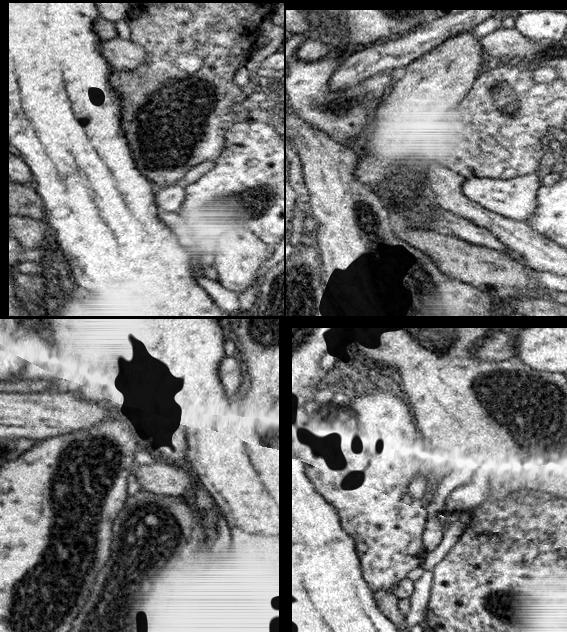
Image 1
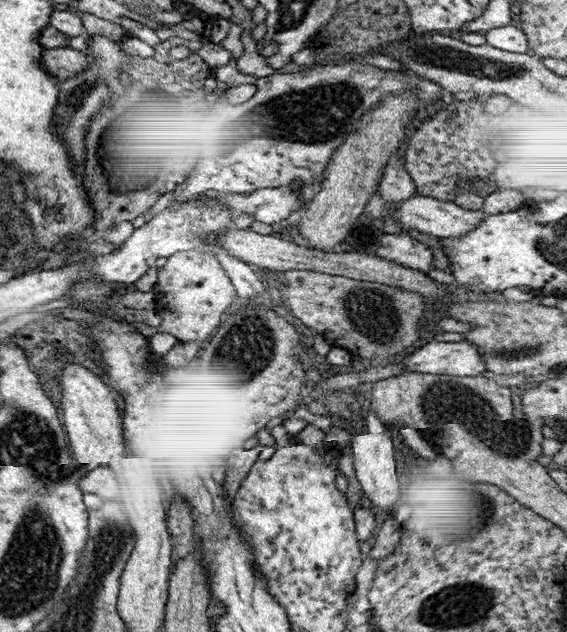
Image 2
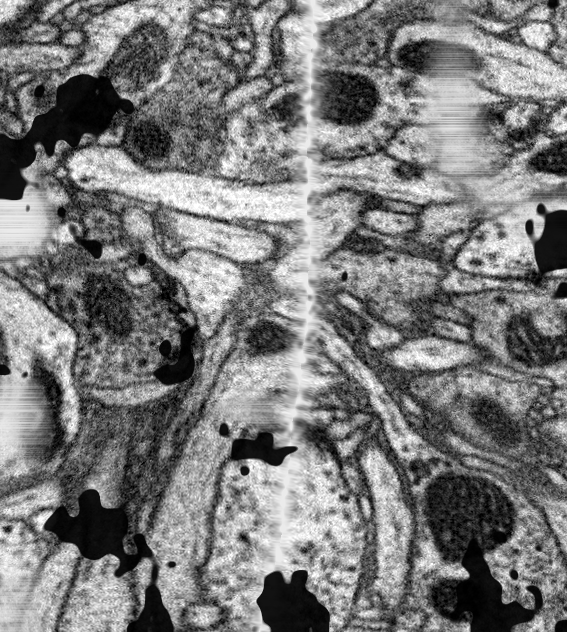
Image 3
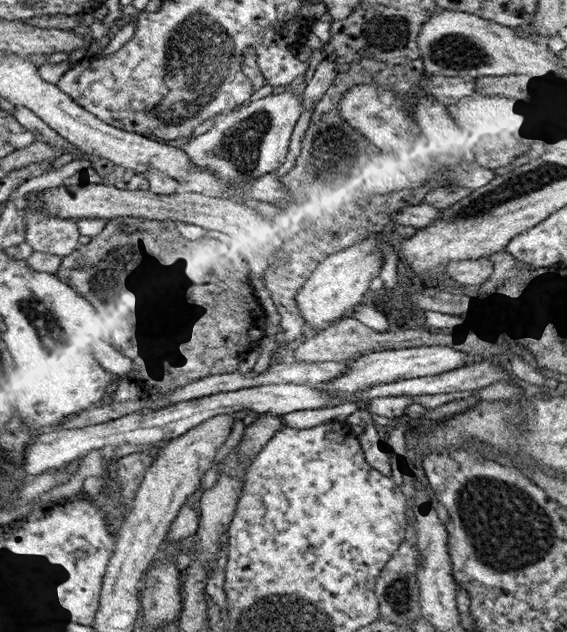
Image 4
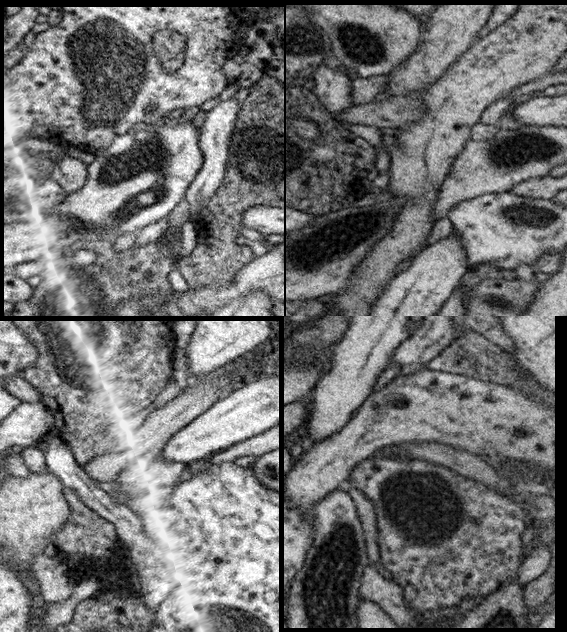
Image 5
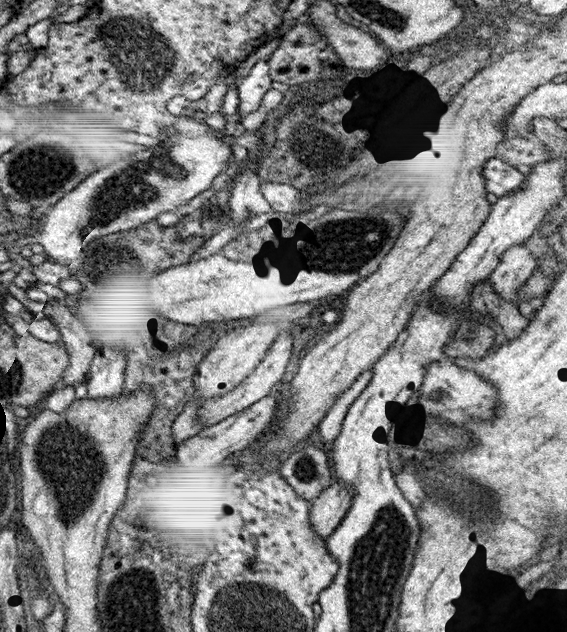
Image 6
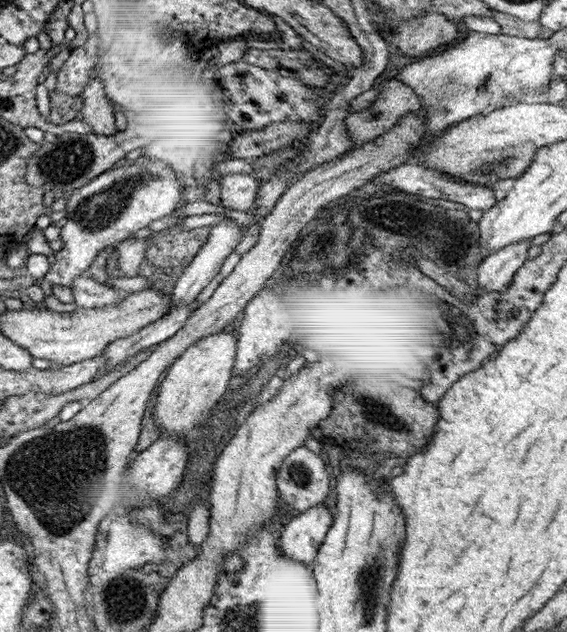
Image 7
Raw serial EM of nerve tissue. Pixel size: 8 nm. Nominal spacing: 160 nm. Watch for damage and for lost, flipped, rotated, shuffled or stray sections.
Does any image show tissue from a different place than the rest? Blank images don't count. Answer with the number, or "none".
none

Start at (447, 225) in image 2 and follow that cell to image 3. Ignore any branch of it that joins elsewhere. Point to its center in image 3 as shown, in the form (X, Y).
(95, 169)

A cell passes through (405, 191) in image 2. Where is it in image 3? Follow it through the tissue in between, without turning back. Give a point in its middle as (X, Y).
(415, 145)

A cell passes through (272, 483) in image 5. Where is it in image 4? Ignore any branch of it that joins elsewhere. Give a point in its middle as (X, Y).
(373, 453)

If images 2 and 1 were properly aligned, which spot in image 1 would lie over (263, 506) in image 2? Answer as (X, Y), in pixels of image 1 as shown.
(328, 495)

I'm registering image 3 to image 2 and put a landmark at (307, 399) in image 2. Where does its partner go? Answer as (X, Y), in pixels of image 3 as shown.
(330, 373)

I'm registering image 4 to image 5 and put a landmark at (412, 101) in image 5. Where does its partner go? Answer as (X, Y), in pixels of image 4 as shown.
(499, 106)

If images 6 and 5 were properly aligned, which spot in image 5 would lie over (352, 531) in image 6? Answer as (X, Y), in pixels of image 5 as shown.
(308, 527)

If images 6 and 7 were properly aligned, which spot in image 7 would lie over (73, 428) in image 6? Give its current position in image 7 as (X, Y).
(55, 451)

